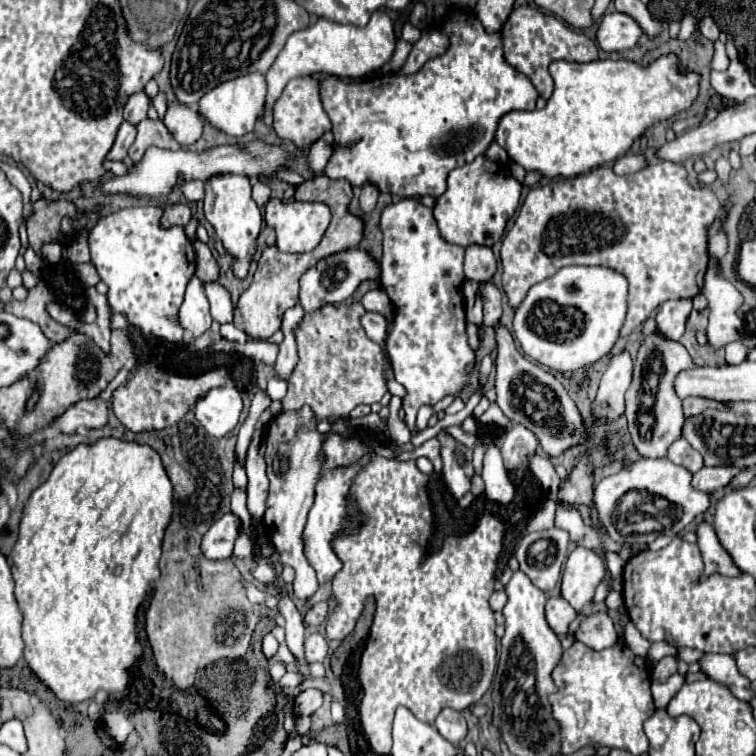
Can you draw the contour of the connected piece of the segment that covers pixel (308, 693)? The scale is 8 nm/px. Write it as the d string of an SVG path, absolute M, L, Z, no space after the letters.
M305 689L295 699L295 713L299 713L299 715L311 715L321 705L323 705L323 693L319 689Z

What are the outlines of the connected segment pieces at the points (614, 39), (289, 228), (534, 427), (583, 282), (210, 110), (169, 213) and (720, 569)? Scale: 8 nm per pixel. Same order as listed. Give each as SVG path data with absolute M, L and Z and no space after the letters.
M625 13L605 15L597 29L597 45L603 51L625 51L631 49L643 35L639 23Z
M271 199L267 205L265 205L265 223L269 227L275 227L277 229L277 247L283 251L283 253L305 253L305 251L313 251L327 225L329 225L329 219L331 219L331 213L329 213L329 207L323 205L323 203L299 203L299 201L293 201L289 205L283 205L279 199Z
M503 323L495 325L495 341L497 341L495 391L497 391L497 405L501 407L501 411L513 423L521 423L527 429L531 429L549 457L561 455L567 447L581 443L587 437L587 431L583 427L583 421L575 403L567 395L561 381L553 373L541 369L537 363L525 359L515 349L513 335Z
M585 265L563 267L553 277L529 289L527 297L515 311L515 337L521 343L521 349L525 351L527 357L535 359L537 363L553 371L571 373L575 369L599 361L613 349L627 317L627 293L629 293L627 279L611 267L585 267Z
M259 71L235 77L231 81L225 81L221 85L217 85L215 89L211 89L209 93L205 93L201 97L201 101L197 103L197 111L205 115L205 119L209 121L209 125L213 125L215 129L221 129L223 133L231 135L231 137L243 137L247 133L253 131L255 121L263 115L265 111L265 75Z
M167 205L163 225L181 225L185 227L191 221L191 211L187 205Z
M701 523L699 531L699 549L701 549L701 555L703 555L703 561L705 561L704 573L701 576L700 581L704 581L706 577L713 573L721 573L721 575L729 575L729 577L739 577L741 571L737 569L737 565L733 563L731 555L721 547L713 527L709 523Z

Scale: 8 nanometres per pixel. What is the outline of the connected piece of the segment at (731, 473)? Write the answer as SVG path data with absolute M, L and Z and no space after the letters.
M703 467L693 475L693 487L713 493L717 489L723 489L741 471L741 467Z

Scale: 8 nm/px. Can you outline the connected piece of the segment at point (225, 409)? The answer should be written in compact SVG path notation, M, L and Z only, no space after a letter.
M215 387L193 405L197 421L213 437L225 437L239 423L241 409L243 401L235 387Z

